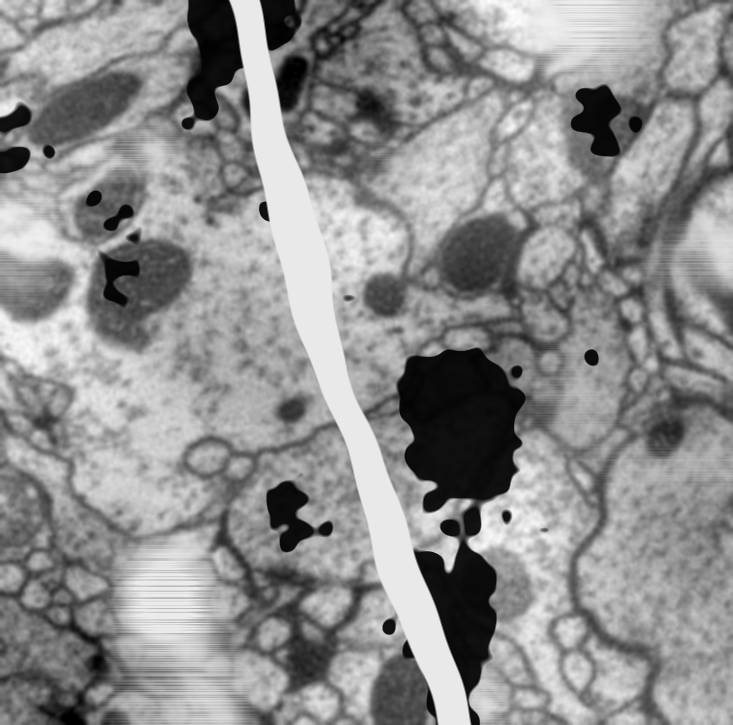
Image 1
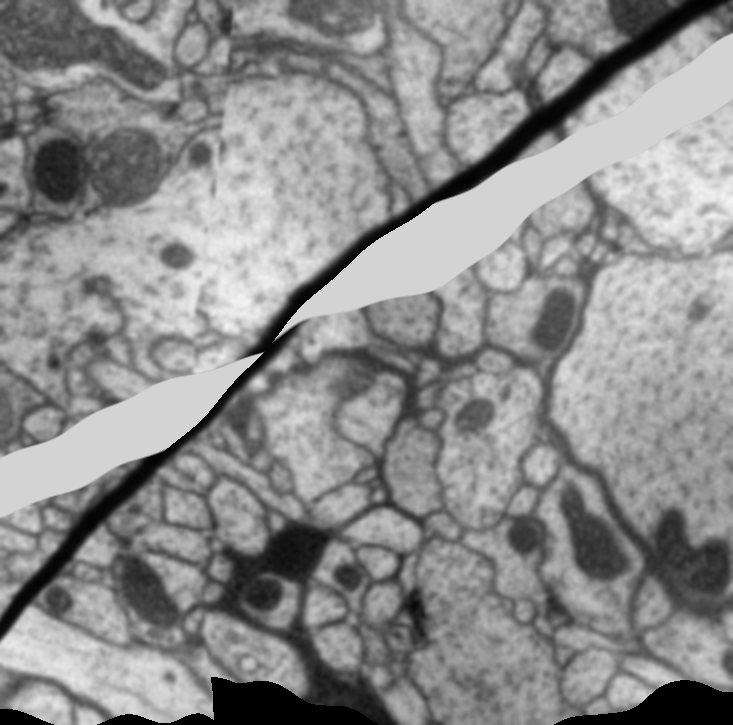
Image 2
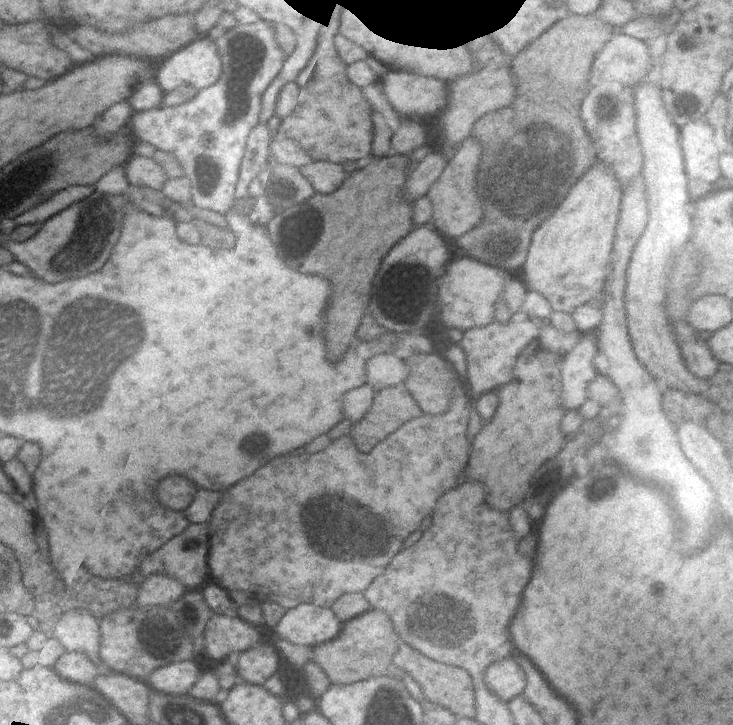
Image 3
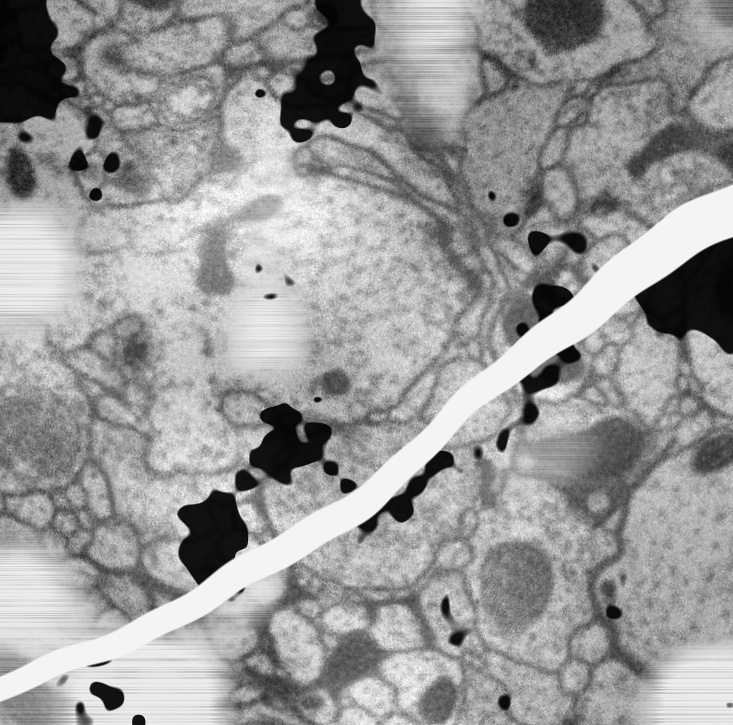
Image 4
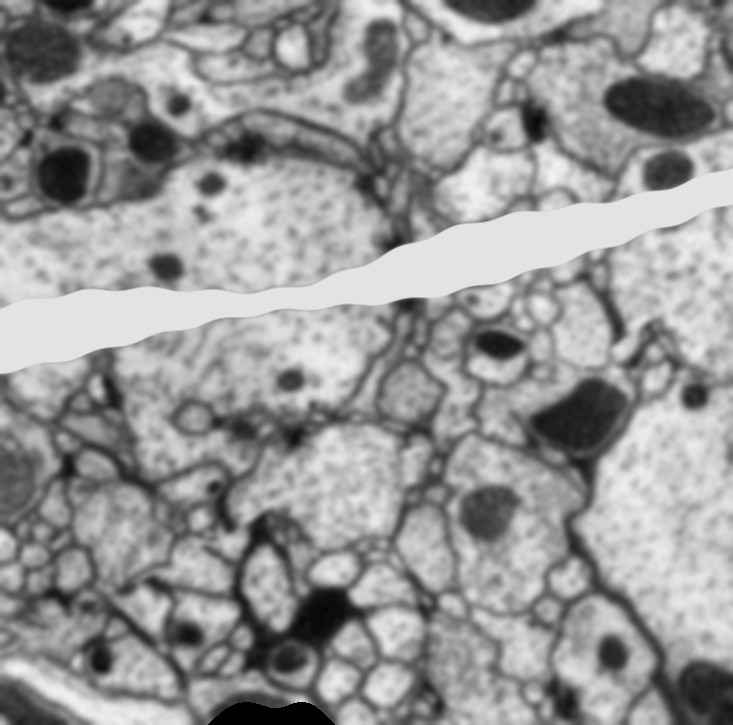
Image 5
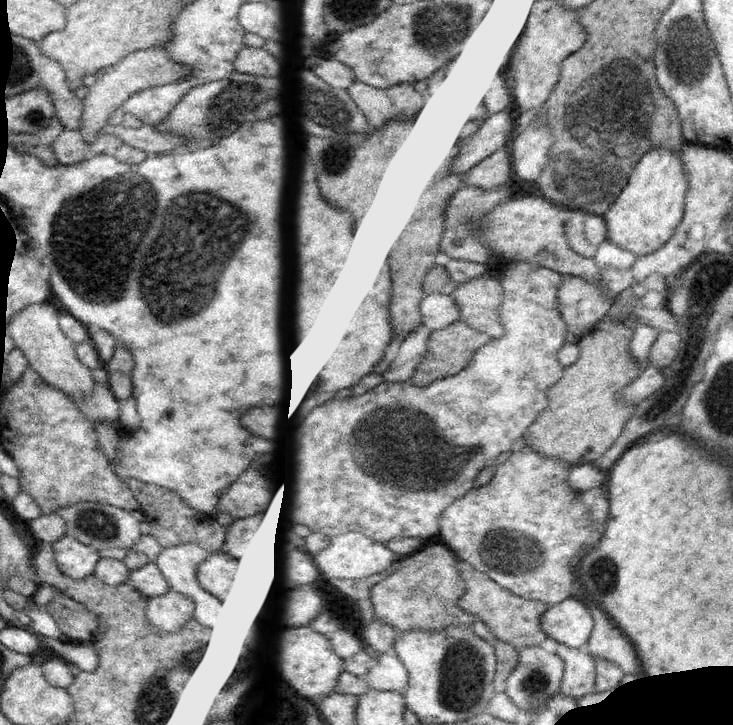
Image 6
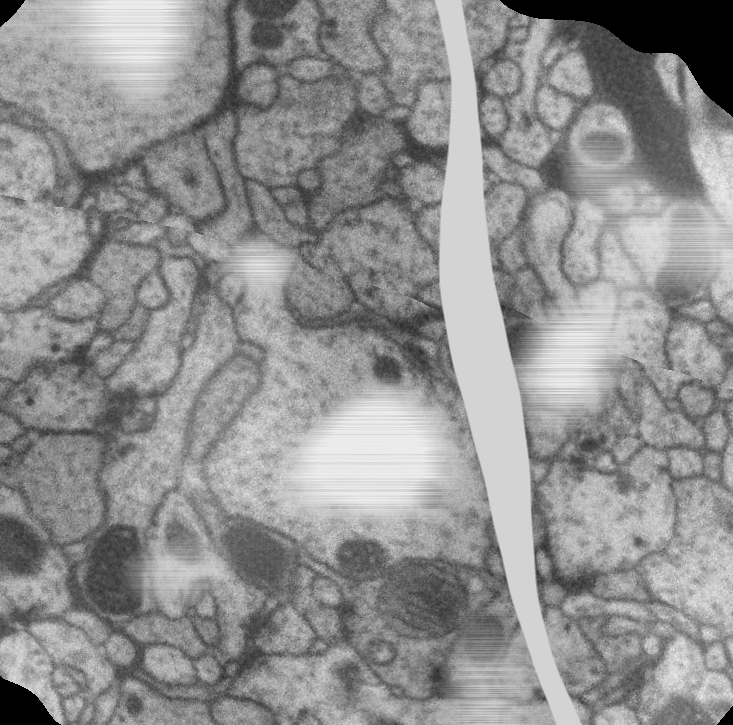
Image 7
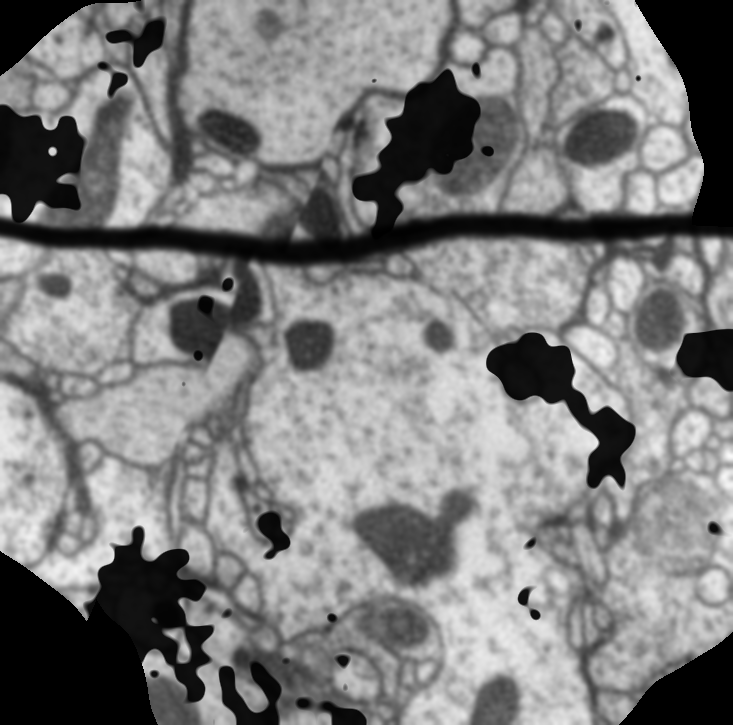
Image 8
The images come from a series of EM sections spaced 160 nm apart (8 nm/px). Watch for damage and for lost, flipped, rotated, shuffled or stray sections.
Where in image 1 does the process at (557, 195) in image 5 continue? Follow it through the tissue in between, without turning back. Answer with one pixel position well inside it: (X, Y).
(541, 259)

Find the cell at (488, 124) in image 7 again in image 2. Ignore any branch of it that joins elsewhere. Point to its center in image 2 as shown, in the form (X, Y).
(382, 565)

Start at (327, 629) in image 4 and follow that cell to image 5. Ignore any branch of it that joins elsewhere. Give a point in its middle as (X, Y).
(337, 571)

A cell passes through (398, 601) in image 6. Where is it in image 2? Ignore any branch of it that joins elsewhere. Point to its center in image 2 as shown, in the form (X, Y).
(408, 469)

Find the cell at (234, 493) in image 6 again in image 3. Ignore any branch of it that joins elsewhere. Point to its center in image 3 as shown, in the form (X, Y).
(186, 557)

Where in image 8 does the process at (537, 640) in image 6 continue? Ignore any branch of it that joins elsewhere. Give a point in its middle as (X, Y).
(541, 68)

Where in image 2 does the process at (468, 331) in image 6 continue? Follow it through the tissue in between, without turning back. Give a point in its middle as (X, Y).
(407, 316)

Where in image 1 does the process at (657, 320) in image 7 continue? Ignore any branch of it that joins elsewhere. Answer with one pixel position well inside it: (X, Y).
(81, 537)

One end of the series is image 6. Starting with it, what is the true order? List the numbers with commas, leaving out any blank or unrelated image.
6, 3, 1, 8, 4, 5, 2, 7

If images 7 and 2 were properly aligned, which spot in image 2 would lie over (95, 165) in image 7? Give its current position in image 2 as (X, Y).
(619, 250)

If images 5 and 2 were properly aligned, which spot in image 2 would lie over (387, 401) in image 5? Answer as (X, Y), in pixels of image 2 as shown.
(377, 321)

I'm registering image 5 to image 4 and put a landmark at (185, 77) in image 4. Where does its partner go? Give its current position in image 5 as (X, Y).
(106, 70)

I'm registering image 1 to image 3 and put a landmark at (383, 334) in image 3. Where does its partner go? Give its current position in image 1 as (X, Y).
(435, 303)

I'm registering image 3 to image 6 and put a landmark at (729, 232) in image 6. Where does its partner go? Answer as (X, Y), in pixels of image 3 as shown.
(630, 291)

